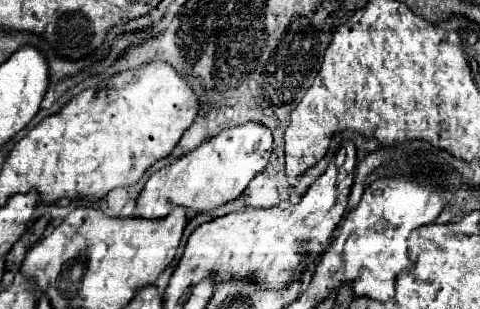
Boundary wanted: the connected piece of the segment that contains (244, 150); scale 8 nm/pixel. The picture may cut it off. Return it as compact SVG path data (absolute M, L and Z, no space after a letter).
M247 121L223 129L219 135L207 139L197 149L181 155L171 165L153 173L137 197L137 217L165 217L175 205L193 209L195 213L219 207L235 197L239 197L249 181L265 169L273 151L273 137L269 127L261 123Z

